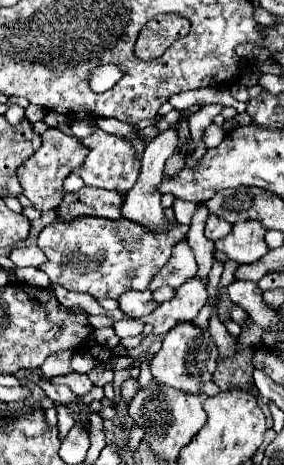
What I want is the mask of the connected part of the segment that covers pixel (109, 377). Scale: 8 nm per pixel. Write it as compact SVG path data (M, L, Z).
M98 363L94 369L90 369L86 375L88 375L88 377L90 377L90 381L92 381L94 385L98 385L98 387L104 387L104 385L108 385L108 383L112 383L112 381L114 381L112 371L102 369L102 367L100 367L100 363Z

